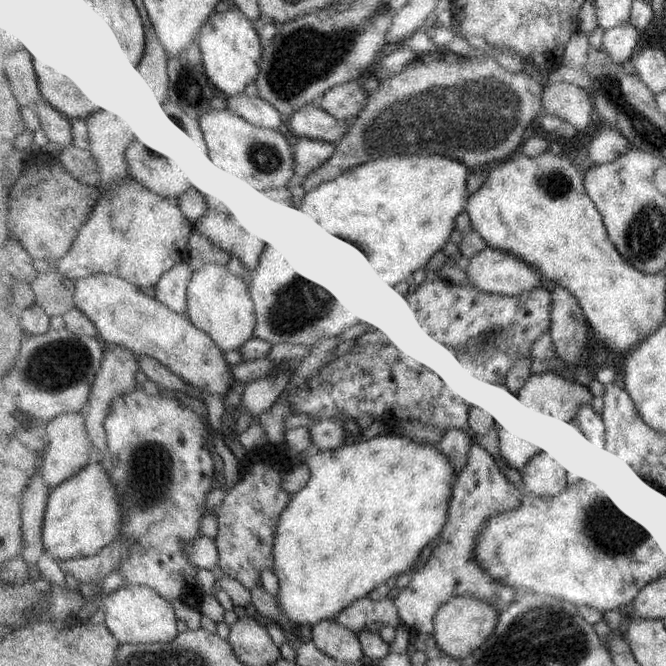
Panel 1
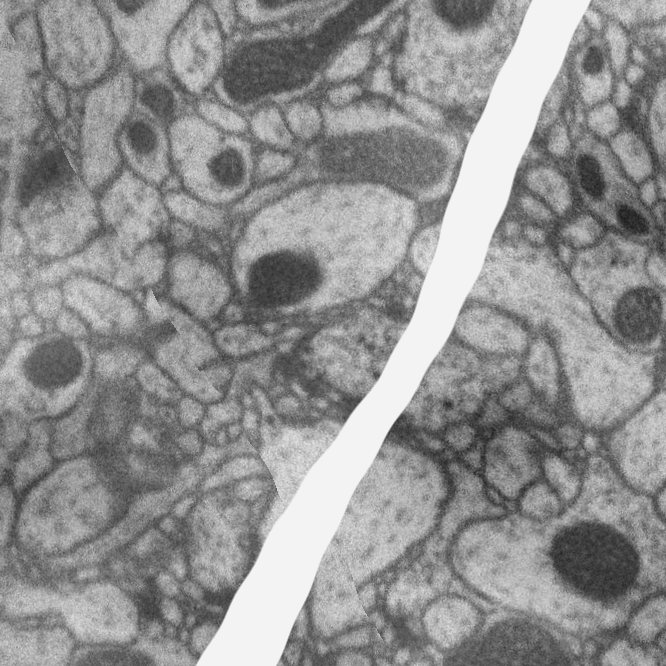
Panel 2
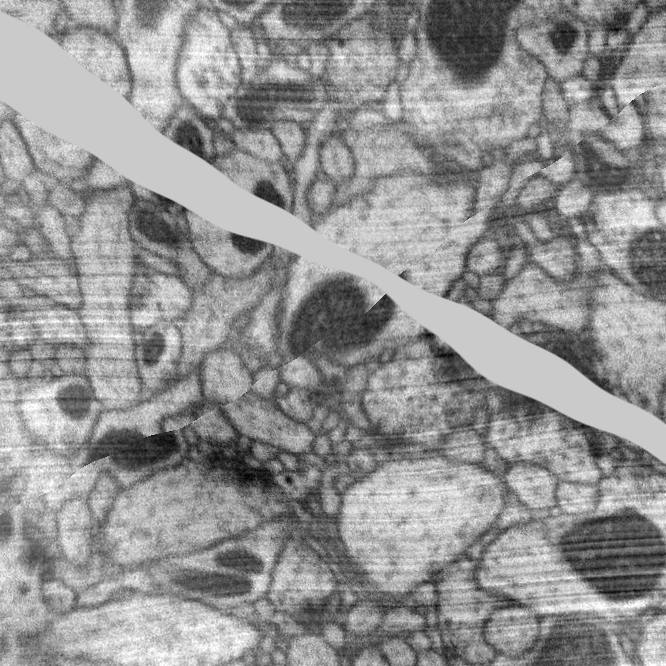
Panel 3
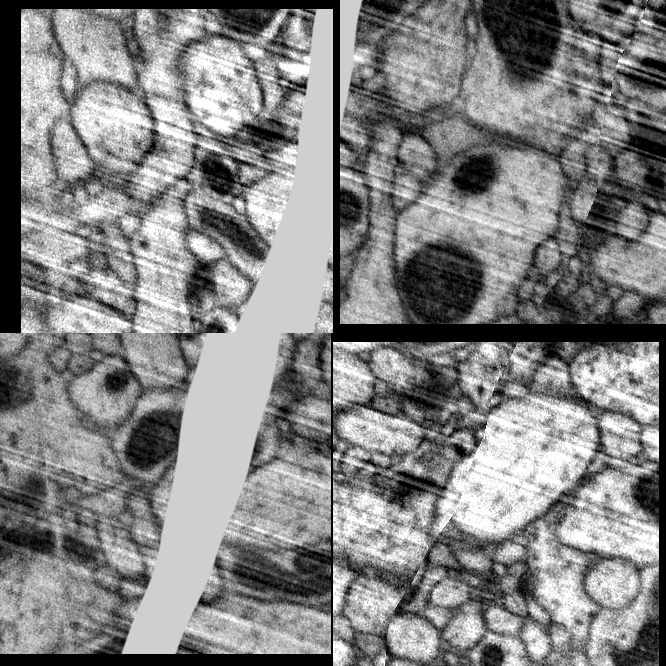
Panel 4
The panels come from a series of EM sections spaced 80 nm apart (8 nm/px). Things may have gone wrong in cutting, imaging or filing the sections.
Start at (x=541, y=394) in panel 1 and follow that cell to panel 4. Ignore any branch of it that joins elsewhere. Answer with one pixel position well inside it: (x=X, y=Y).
(x=620, y=435)

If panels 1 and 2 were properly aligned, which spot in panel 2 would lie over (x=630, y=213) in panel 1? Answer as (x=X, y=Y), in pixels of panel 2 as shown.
(x=618, y=297)

